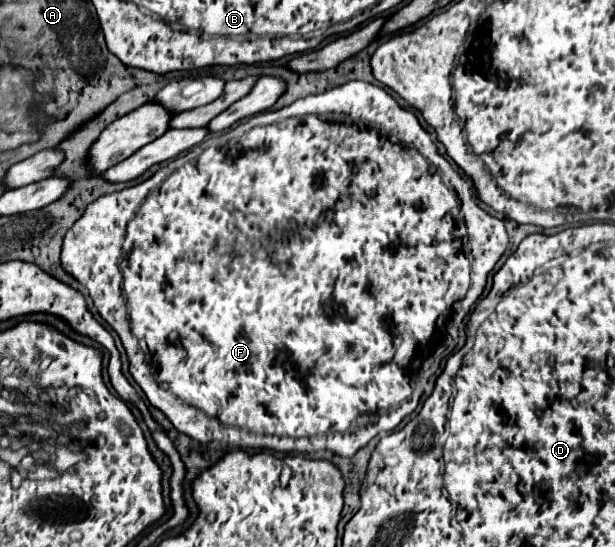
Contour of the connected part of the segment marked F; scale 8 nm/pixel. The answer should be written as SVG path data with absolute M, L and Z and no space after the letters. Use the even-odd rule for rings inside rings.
M352 80L352 82L346 82L346 84L342 84L342 86L336 86L336 88L332 88L332 90L326 90L326 92L322 92L322 94L314 94L314 96L306 96L306 98L300 98L300 100L296 100L296 102L294 102L294 104L290 104L290 106L286 106L286 108L280 108L280 109L278 109L278 110L272 110L272 111L268 111L268 112L262 112L262 113L260 113L260 114L258 114L258 115L256 115L256 116L254 116L254 117L252 117L252 118L250 118L250 119L248 119L248 120L246 120L246 121L243 121L243 122L241 122L241 123L239 123L239 124L238 124L238 125L236 125L236 126L235 126L235 127L234 127L234 128L231 128L231 129L230 129L230 130L229 130L229 131L227 131L227 132L226 132L226 134L222 134L222 136L210 136L210 138L208 138L208 140L204 140L204 142L202 142L202 144L198 144L198 146L194 146L194 148L192 148L192 150L190 150L190 152L186 152L186 154L184 154L184 156L180 156L180 158L176 158L176 160L172 160L172 162L168 162L168 164L166 164L166 166L162 166L162 168L160 168L160 170L156 170L156 172L154 172L154 174L152 174L152 176L150 176L150 178L148 178L148 180L144 180L144 182L140 182L140 184L136 184L136 186L128 186L128 188L124 188L124 190L120 190L120 192L112 192L112 194L104 194L104 196L100 196L100 200L94 200L94 202L92 202L92 204L90 204L90 206L88 206L88 208L86 208L86 212L84 212L84 216L82 216L82 218L80 218L80 220L78 220L78 222L76 222L76 224L74 224L74 226L72 226L72 228L70 228L70 230L68 230L68 232L66 232L66 236L64 236L64 246L62 246L62 258L60 258L60 260L62 260L62 268L64 268L64 270L66 270L66 272L70 272L70 274L72 274L72 276L74 276L74 278L76 278L76 280L78 280L78 282L80 282L80 284L84 284L84 286L86 286L86 288L88 288L88 292L90 292L90 296L92 296L92 300L93 300L93 302L94 302L94 305L95 305L95 308L96 308L96 310L97 310L97 312L98 312L98 313L99 313L99 315L100 315L100 316L102 316L102 318L104 318L104 320L106 320L106 322L108 322L108 324L110 324L110 326L112 326L112 328L114 328L114 330L116 330L116 332L118 332L118 336L120 336L120 340L122 340L122 344L124 344L124 348L126 348L126 354L128 354L128 360L130 360L130 374L132 374L132 378L134 378L134 380L136 380L136 384L138 384L138 386L140 386L140 388L142 388L142 390L144 390L144 394L146 394L146 398L148 398L148 400L150 400L150 404L152 404L152 406L156 406L156 408L158 408L158 410L162 410L162 412L164 412L164 414L166 414L166 416L168 416L168 420L170 420L170 422L172 422L172 424L174 424L174 428L176 428L176 430L178 430L178 432L182 432L182 434L188 434L188 436L192 436L192 438L194 438L194 440L198 440L198 442L200 442L200 444L210 444L210 442L230 442L230 446L232 446L232 448L234 448L234 446L236 446L236 448L252 448L252 450L260 450L260 448L272 448L272 450L278 450L278 452L318 452L318 450L328 450L328 452L332 452L332 454L338 454L338 456L344 456L344 458L352 458L352 456L354 456L354 454L356 454L356 452L358 452L358 450L360 450L360 448L364 448L364 446L366 446L366 444L368 444L368 442L370 442L370 440L372 440L372 438L374 438L374 436L378 436L378 434L380 434L380 432L390 432L390 430L394 430L394 428L396 428L396 426L398 426L398 424L400 424L400 422L402 422L402 420L404 420L404 418L406 418L406 416L408 416L408 414L412 414L412 412L414 412L414 410L416 410L416 406L418 406L418 403L419 403L419 400L420 400L420 398L421 398L421 395L422 395L422 386L418 386L418 382L420 382L420 384L426 384L426 382L428 382L428 372L430 372L430 370L436 370L436 368L442 368L442 362L444 362L444 358L446 358L446 356L448 356L448 354L450 354L450 352L452 352L452 348L454 348L454 346L456 346L456 344L454 344L454 340L452 340L452 334L450 334L450 330L448 330L448 328L454 328L454 320L452 320L452 316L454 316L454 312L456 312L456 308L458 308L458 310L460 310L460 306L458 306L458 304L462 304L462 302L464 302L464 304L462 304L462 310L464 310L464 316L466 316L466 314L470 314L470 312L471 312L471 310L472 310L472 307L473 307L473 306L474 306L474 300L478 300L478 298L480 298L480 294L482 294L482 292L484 292L484 286L486 286L486 278L488 278L488 274L490 274L490 270L492 270L492 268L494 268L494 266L496 266L496 262L498 262L498 258L500 258L500 256L502 256L502 254L504 254L504 250L506 250L506 248L508 248L508 234L506 234L506 228L504 228L504 222L502 222L502 220L498 220L498 218L494 218L494 216L490 216L490 214L488 214L488 212L484 212L484 210L482 210L482 208L480 208L480 206L478 206L478 204L476 204L476 198L474 198L474 192L472 192L472 185L473 185L473 184L472 184L472 181L471 181L471 180L470 180L470 179L468 179L468 178L464 178L464 177L462 177L462 176L461 176L461 175L460 175L460 174L459 174L459 173L458 173L458 172L457 172L457 170L454 170L454 168L452 168L452 166L450 166L450 162L446 162L446 160L444 160L444 158L442 158L442 156L440 156L440 154L438 154L438 148L436 148L436 144L434 144L434 140L432 140L432 135L431 135L431 134L428 134L428 132L426 132L426 130L424 130L424 128L422 128L422 126L420 126L420 122L419 122L419 121L418 121L418 118L417 118L417 117L416 117L416 116L415 116L415 114L414 114L414 113L413 113L413 112L412 112L412 111L410 111L410 110L408 110L408 109L405 109L405 108L400 108L400 106L398 106L398 104L396 104L396 100L394 100L394 98L392 98L392 96L390 96L390 94L388 94L388 92L386 92L386 90L384 90L384 88L380 88L380 86L372 86L372 84L368 84L368 82L360 82L360 80ZM444 170L446 170L446 178L450 178L450 186L446 186L446 184L444 184ZM442 318L446 318L446 320L452 320L452 322L450 322L450 324L446 324L446 328L444 328L444 332L442 332L442 342L440 342L440 334L436 334L436 326L438 326L438 320L442 320Z

